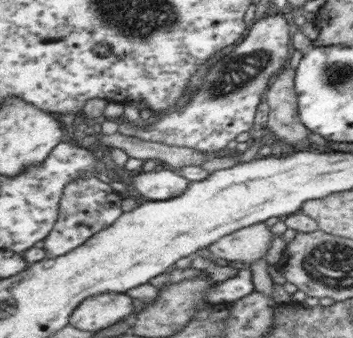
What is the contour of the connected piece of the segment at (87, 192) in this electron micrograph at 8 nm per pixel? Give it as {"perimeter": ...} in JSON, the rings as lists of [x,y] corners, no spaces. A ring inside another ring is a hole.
{"perimeter":[[[85,174],[84,177],[66,188],[62,203],[59,205],[59,219],[55,223],[50,236],[47,240],[40,242],[39,246],[46,250],[46,254],[50,257],[62,256],[71,250],[78,249],[80,245],[86,244],[96,233],[100,233],[110,224],[119,221],[120,216],[124,214],[121,205],[123,199],[122,196],[112,194],[110,184],[98,180],[96,174]]]}

